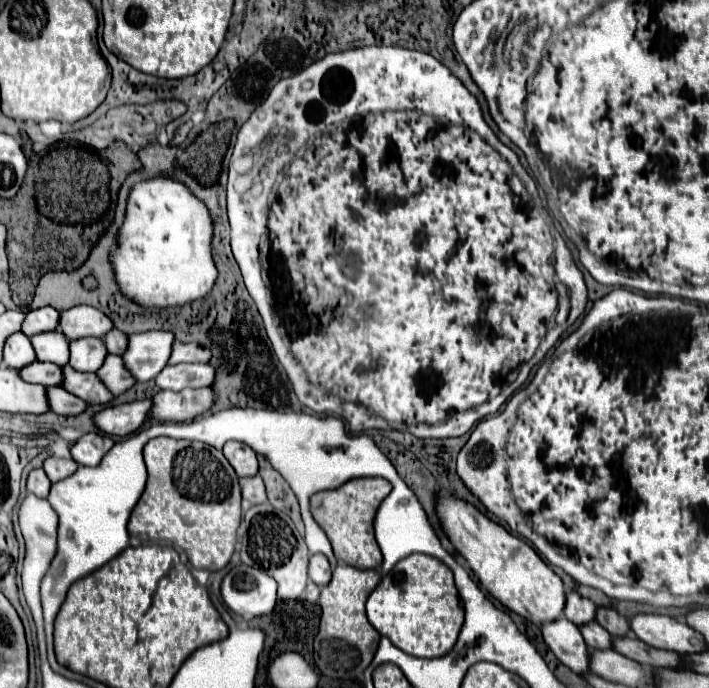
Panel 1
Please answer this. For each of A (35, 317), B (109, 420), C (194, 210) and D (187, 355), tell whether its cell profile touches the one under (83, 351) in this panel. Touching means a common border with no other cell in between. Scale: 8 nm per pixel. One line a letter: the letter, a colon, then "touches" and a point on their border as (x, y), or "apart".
A: apart
B: apart
C: apart
D: apart

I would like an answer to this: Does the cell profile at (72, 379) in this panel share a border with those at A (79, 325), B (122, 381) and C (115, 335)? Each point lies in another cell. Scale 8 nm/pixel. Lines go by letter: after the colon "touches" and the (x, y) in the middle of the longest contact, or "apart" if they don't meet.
A: apart
B: touches (105, 384)
C: apart

